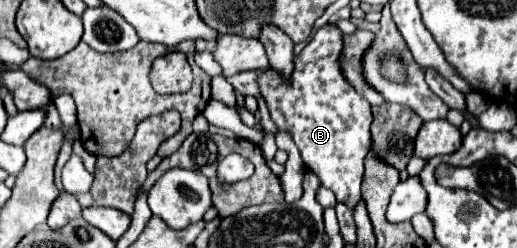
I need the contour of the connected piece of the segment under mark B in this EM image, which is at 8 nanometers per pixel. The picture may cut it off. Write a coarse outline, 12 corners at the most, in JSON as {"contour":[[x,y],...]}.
{"contour":[[324,25],[260,93],[304,165],[354,211],[370,103]]}

